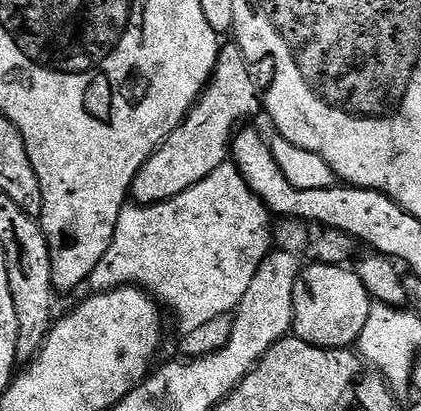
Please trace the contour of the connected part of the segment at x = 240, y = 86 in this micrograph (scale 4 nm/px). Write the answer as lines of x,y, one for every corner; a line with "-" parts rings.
228,41
221,46
218,61
212,70
212,78
208,80
204,92
197,99
196,104
188,111
187,117
180,122
178,129
174,129
174,133
170,133
166,142
148,158
146,165
142,165
142,169
138,169
130,192
131,198
137,204
161,203
170,197
178,197
178,193
182,193
186,189
198,185
198,181
210,177
210,173
214,173
214,169
218,169
218,165
229,162
232,140
238,128
245,121
251,120
248,119
251,115
261,114
262,111
262,95
261,92
256,92
256,79
252,76
251,69
253,70
250,60
244,56
237,43

